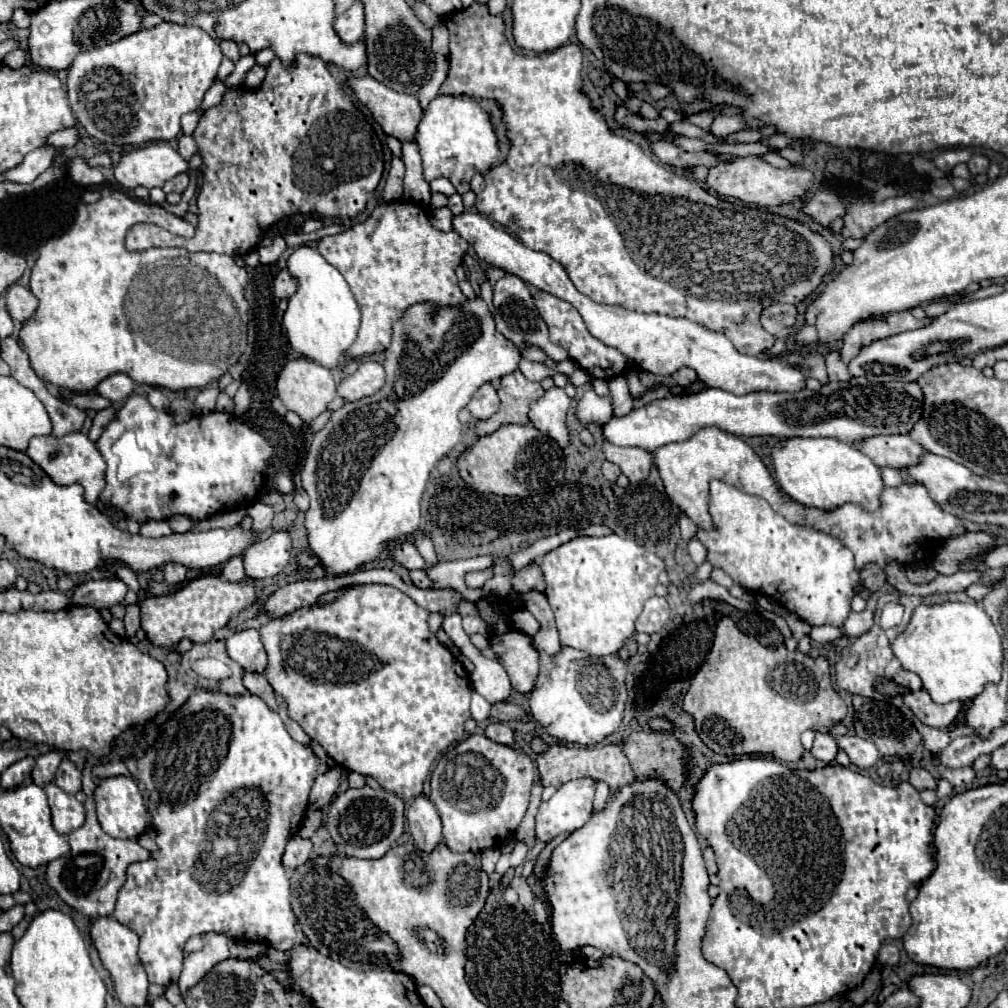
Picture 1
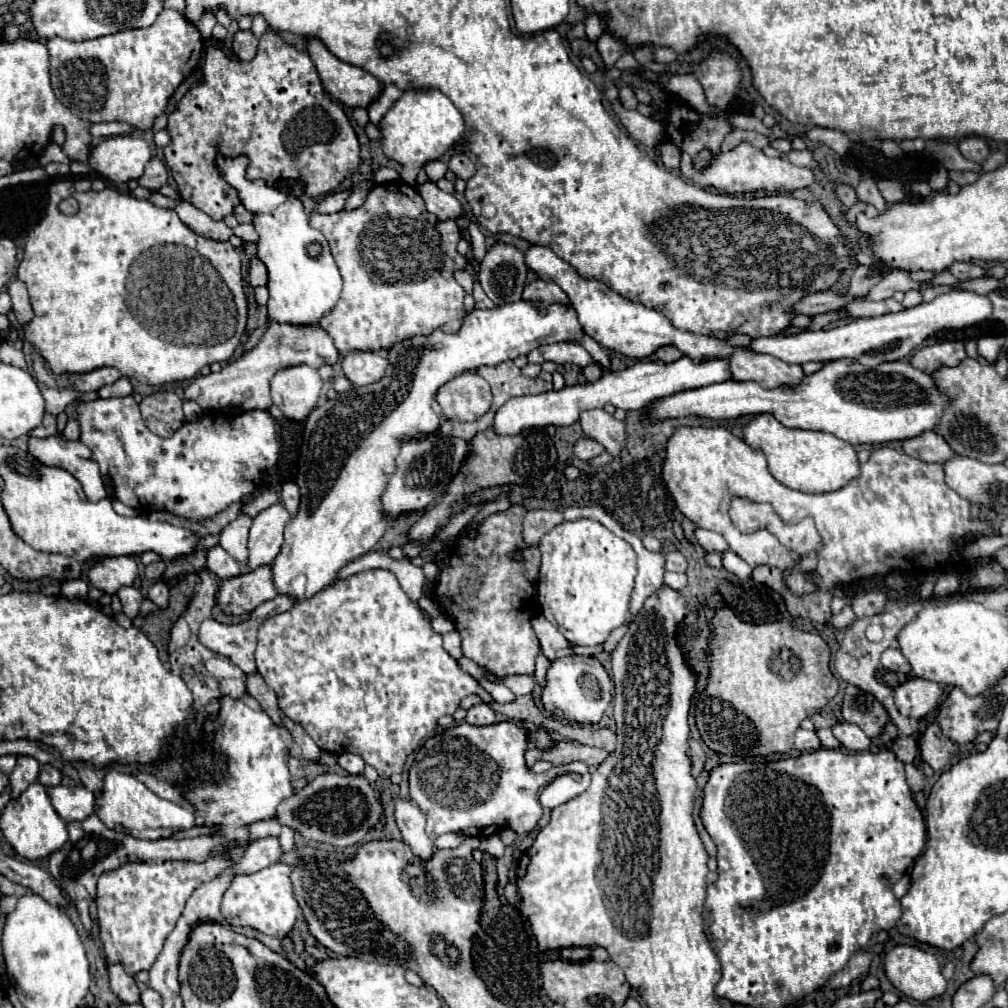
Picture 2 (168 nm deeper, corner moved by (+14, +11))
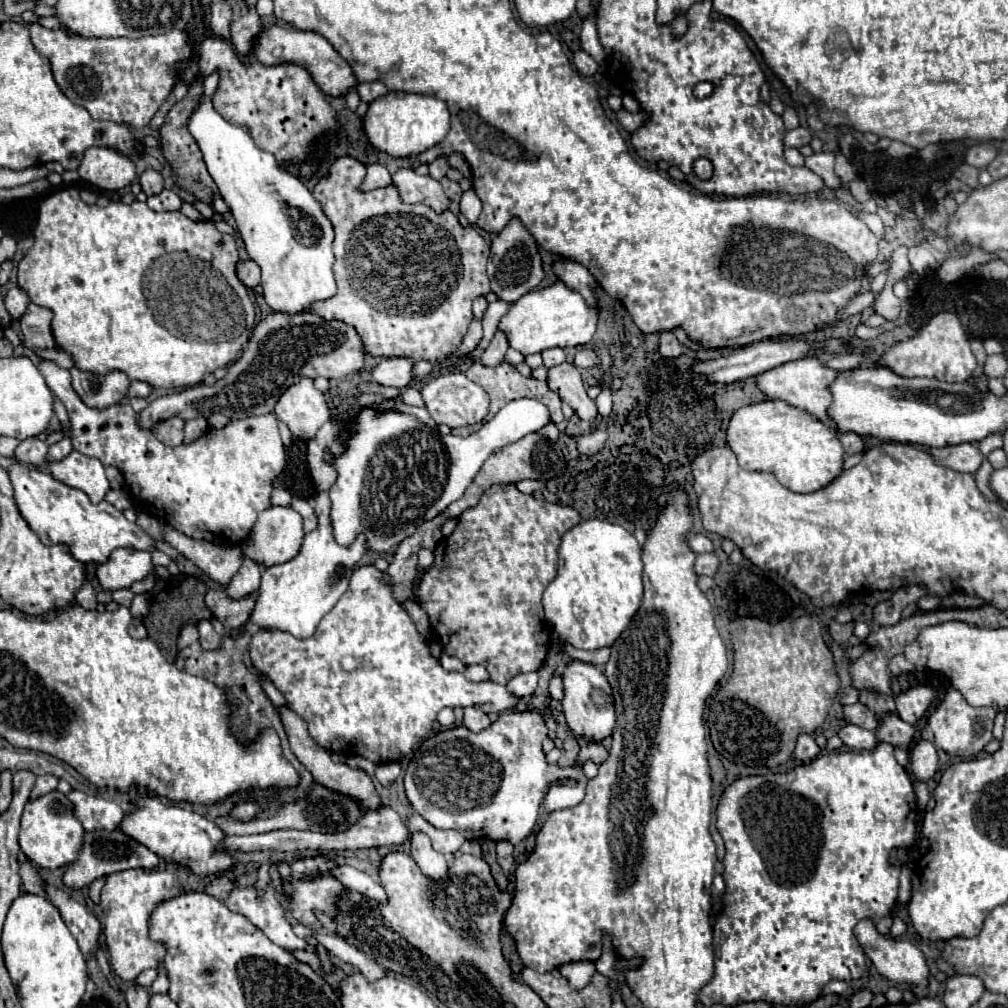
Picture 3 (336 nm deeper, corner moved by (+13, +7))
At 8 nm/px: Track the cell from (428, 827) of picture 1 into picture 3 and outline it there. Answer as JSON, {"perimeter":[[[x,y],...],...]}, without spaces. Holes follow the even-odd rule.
{"perimeter":[[[414,833],[412,835],[412,859],[418,863],[420,871],[434,879],[434,881],[444,881],[448,879],[448,861],[442,853],[432,849],[432,843],[426,833]]]}

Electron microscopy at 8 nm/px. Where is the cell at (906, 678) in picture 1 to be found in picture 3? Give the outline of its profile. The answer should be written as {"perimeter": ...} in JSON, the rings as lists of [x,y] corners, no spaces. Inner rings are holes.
{"perimeter":[[[896,655],[892,661],[890,661],[890,673],[892,675],[902,675],[902,673],[908,673],[914,669],[914,665],[904,657],[904,655]]]}

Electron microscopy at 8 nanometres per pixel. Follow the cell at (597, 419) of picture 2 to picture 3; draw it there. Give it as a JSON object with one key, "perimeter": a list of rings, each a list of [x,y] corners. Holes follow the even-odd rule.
{"perimeter":[[[560,363],[556,367],[550,367],[546,381],[550,389],[554,389],[554,393],[560,393],[560,399],[568,403],[580,419],[592,421],[596,417],[596,405],[586,395],[582,377],[572,363]]]}

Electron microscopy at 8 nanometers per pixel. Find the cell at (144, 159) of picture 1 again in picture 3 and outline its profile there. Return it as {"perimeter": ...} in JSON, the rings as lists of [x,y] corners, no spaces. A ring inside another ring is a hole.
{"perimeter":[[[90,147],[84,151],[78,175],[102,191],[120,191],[132,183],[136,169],[132,159],[114,149]]]}

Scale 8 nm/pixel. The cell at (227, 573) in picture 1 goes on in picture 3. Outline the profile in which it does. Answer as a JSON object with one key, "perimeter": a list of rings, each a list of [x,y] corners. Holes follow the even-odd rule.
{"perimeter":[[[166,523],[162,539],[174,549],[178,549],[186,559],[190,559],[198,569],[202,569],[210,579],[218,581],[220,585],[228,585],[244,561],[244,551],[240,547],[196,541],[186,537],[184,533],[178,533],[172,525]]]}

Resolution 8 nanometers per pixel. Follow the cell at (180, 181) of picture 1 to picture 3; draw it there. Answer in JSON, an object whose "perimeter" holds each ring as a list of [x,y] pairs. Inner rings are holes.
{"perimeter":[[[146,169],[142,175],[140,175],[140,185],[142,185],[142,191],[150,197],[150,195],[158,195],[164,185],[162,185],[162,175],[154,169]]]}

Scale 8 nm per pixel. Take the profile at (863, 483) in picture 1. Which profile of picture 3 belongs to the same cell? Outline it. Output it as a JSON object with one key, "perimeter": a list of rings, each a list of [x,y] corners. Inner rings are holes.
{"perimeter":[[[766,399],[738,409],[726,429],[726,443],[744,469],[768,471],[794,493],[818,491],[842,473],[844,449],[836,431],[782,399]]]}

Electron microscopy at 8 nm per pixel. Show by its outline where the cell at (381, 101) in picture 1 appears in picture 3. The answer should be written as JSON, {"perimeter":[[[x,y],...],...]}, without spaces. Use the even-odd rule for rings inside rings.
{"perimeter":[[[270,25],[266,29],[262,27],[262,31],[254,39],[250,55],[256,61],[260,61],[262,65],[292,63],[292,65],[304,67],[312,75],[312,79],[320,87],[320,91],[328,93],[328,95],[334,95],[334,97],[344,95],[350,87],[358,85],[350,65],[340,57],[340,53],[322,35],[312,33],[312,31],[300,31],[300,29],[282,27],[282,25]]]}

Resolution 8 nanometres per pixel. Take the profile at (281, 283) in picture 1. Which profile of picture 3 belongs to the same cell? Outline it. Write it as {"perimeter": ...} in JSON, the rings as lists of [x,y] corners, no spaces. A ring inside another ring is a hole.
{"perimeter":[[[248,259],[248,261],[238,261],[236,265],[236,275],[246,287],[256,287],[260,285],[260,267]]]}

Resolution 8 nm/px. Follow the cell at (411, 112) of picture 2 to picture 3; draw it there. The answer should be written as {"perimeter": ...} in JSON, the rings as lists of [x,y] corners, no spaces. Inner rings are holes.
{"perimeter":[[[390,91],[368,105],[368,111],[362,119],[362,129],[378,151],[394,157],[408,157],[434,147],[446,137],[450,131],[450,111],[446,103],[436,97]]]}

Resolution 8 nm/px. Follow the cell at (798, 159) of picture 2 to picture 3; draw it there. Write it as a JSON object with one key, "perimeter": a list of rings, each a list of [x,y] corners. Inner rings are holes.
{"perimeter":[[[836,151],[814,153],[814,155],[806,157],[806,167],[812,169],[816,175],[820,175],[828,187],[838,189],[838,187],[842,187],[842,179],[838,175],[834,175],[834,159],[836,159]]]}

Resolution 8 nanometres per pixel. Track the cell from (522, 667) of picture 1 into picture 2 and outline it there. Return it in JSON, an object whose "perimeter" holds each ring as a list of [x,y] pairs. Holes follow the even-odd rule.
{"perimeter":[[[513,505],[503,513],[489,515],[477,539],[461,537],[449,553],[451,567],[443,569],[433,589],[433,599],[451,615],[463,637],[463,655],[485,667],[499,679],[511,675],[533,675],[539,641],[533,633],[531,619],[539,613],[537,603],[537,547],[523,549],[523,563],[511,559],[515,547],[521,545],[521,523],[525,509]]]}

